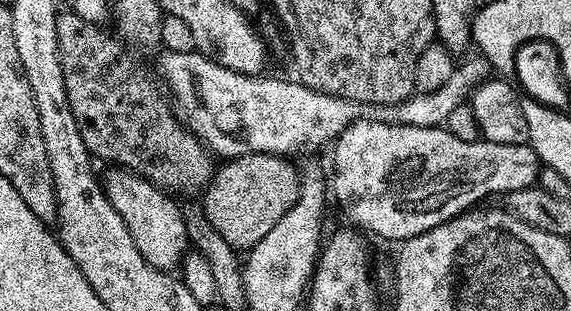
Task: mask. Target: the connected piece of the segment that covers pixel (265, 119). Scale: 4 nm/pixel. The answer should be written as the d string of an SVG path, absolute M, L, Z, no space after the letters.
M164 50L160 58L160 74L163 85L170 95L170 101L175 109L177 118L208 147L213 155L221 159L241 158L244 154L278 154L292 156L295 150L316 150L319 146L335 143L340 133L350 124L360 118L373 118L378 121L400 123L402 125L416 125L418 128L431 126L443 127L447 123L450 112L458 108L471 95L472 91L489 77L490 67L483 56L476 58L465 57L464 63L453 65L450 80L442 84L442 88L434 88L434 92L425 94L414 92L397 106L371 106L365 102L355 102L345 98L335 98L329 94L320 94L311 90L299 80L287 82L284 78L268 78L234 72L230 68L222 68L214 60L210 60L202 53L170 52Z

